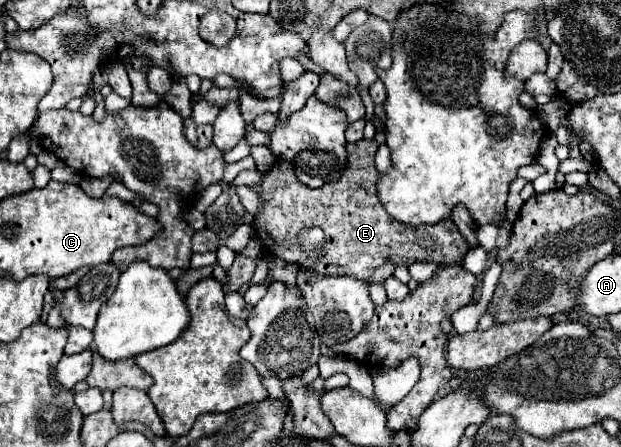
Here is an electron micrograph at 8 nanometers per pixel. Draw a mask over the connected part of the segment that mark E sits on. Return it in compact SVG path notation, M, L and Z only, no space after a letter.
M362 139L354 145L348 143L346 171L334 183L326 183L318 189L304 187L294 177L290 163L278 159L272 169L264 173L262 185L250 187L260 197L260 207L254 217L252 229L266 253L286 263L308 263L304 253L298 249L296 235L302 227L320 227L326 235L326 255L322 259L322 263L326 265L312 267L320 275L350 275L368 285L382 285L394 275L396 265L408 267L414 261L432 261L448 267L462 265L462 259L470 247L452 221L410 229L386 213L376 197L376 151L378 143L370 139Z

